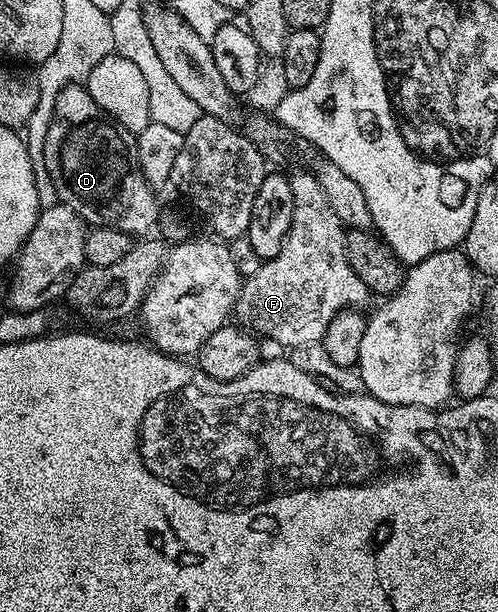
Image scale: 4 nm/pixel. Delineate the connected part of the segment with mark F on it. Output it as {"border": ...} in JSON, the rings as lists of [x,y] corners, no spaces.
{"border":[[[301,171],[289,177],[293,187],[293,223],[285,243],[277,255],[260,264],[260,269],[248,277],[246,274],[233,314],[242,328],[291,349],[318,346],[336,315],[344,309],[358,310],[369,298],[369,290],[354,274],[346,257],[345,227],[333,215],[321,183],[317,183],[314,172],[297,172]]]}

